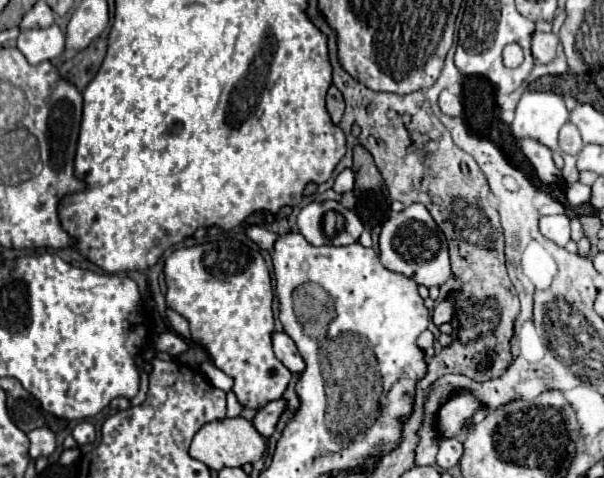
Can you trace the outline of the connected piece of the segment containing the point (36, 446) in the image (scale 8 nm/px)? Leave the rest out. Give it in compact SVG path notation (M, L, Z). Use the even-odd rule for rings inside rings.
M40 427L28 433L30 439L30 457L38 459L38 457L48 457L54 449L56 449L56 439L54 433L48 427Z

